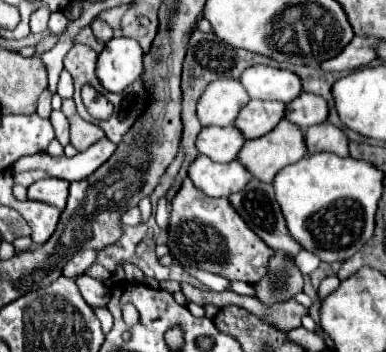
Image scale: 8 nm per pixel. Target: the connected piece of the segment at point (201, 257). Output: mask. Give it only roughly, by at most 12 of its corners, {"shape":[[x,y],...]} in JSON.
{"shape":[[189,178],[171,200],[183,268],[259,282],[273,248]]}

